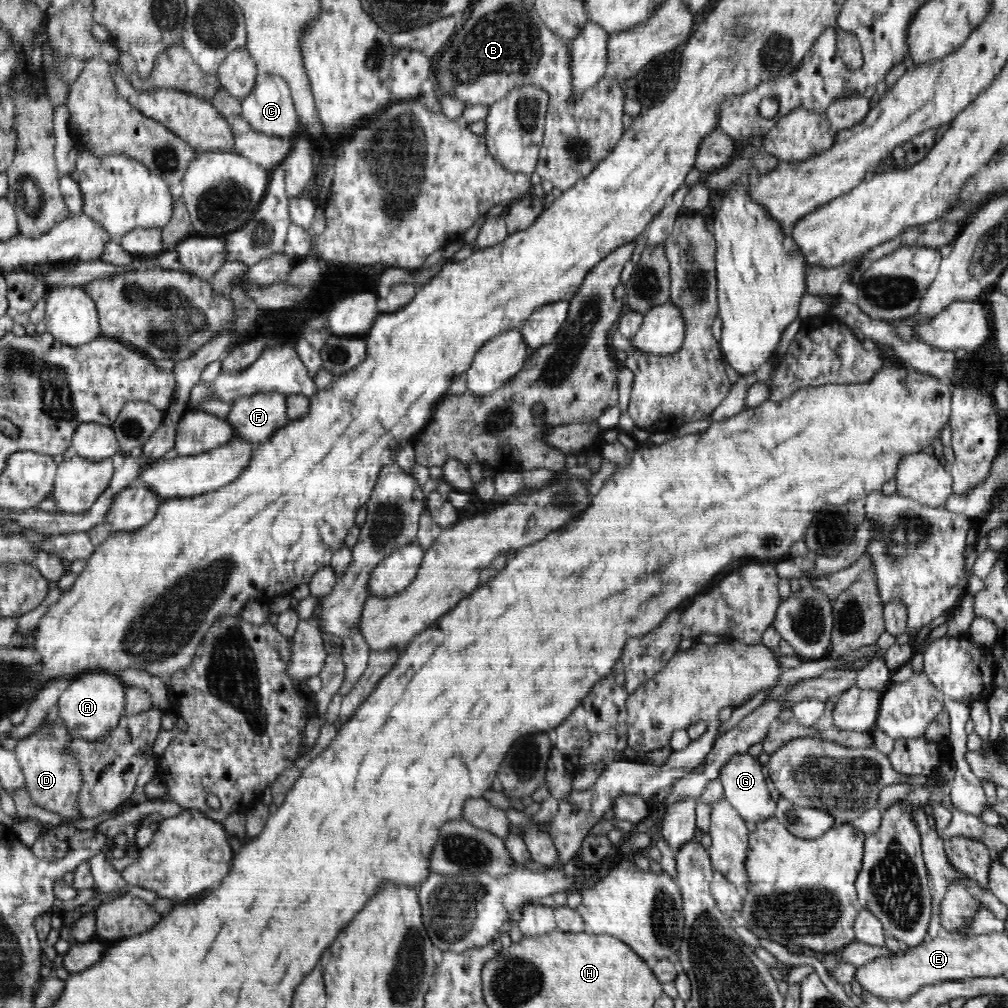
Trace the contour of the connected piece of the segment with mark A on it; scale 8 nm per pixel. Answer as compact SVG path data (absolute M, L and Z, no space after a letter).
M84 673L76 678L59 696L58 719L68 734L85 741L97 741L108 736L125 713L126 685L117 676L108 673Z

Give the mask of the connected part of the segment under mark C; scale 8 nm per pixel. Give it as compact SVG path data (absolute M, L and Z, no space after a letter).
M257 72L252 92L241 99L240 115L252 128L267 133L268 136L295 137L300 132L299 115L291 97L287 81L275 73Z

